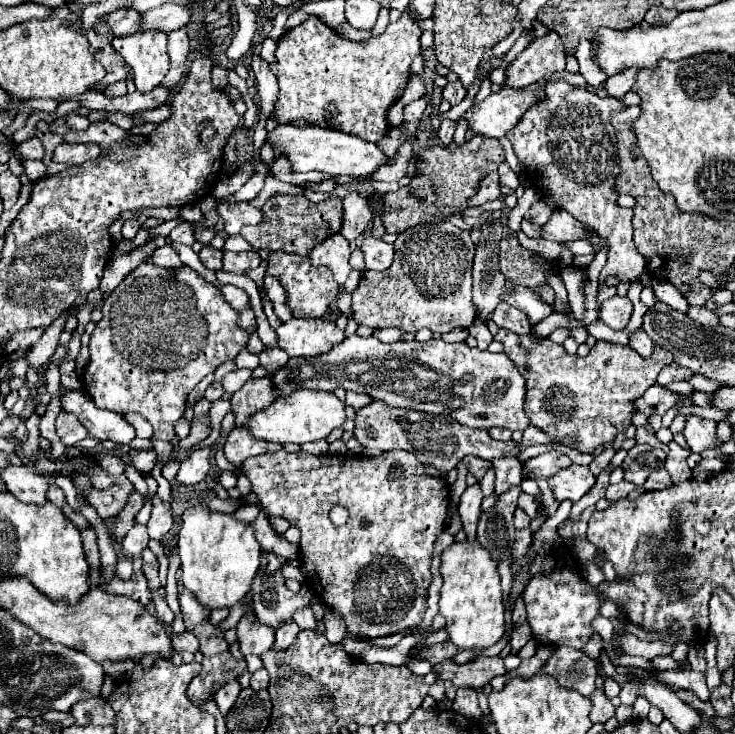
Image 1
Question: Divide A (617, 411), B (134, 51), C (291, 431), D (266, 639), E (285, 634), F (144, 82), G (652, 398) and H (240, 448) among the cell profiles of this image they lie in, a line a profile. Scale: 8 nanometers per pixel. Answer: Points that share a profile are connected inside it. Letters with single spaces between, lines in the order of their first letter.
A
B F
C
D
E
G
H

